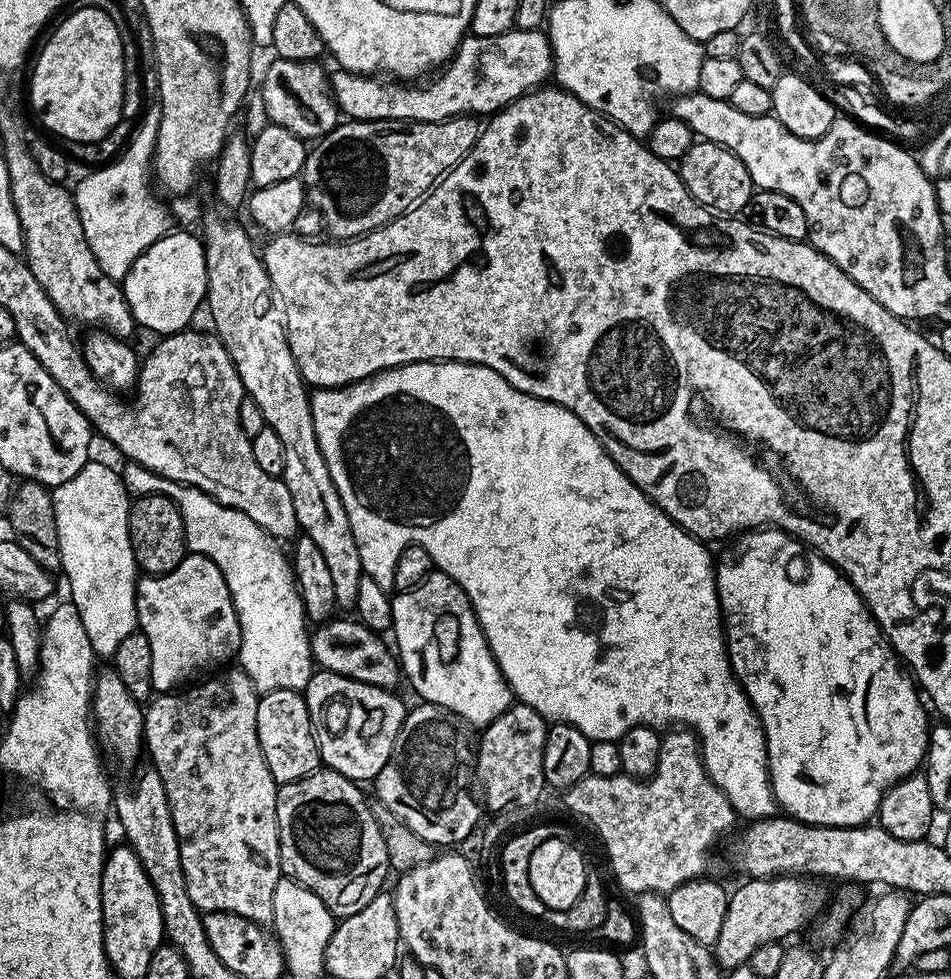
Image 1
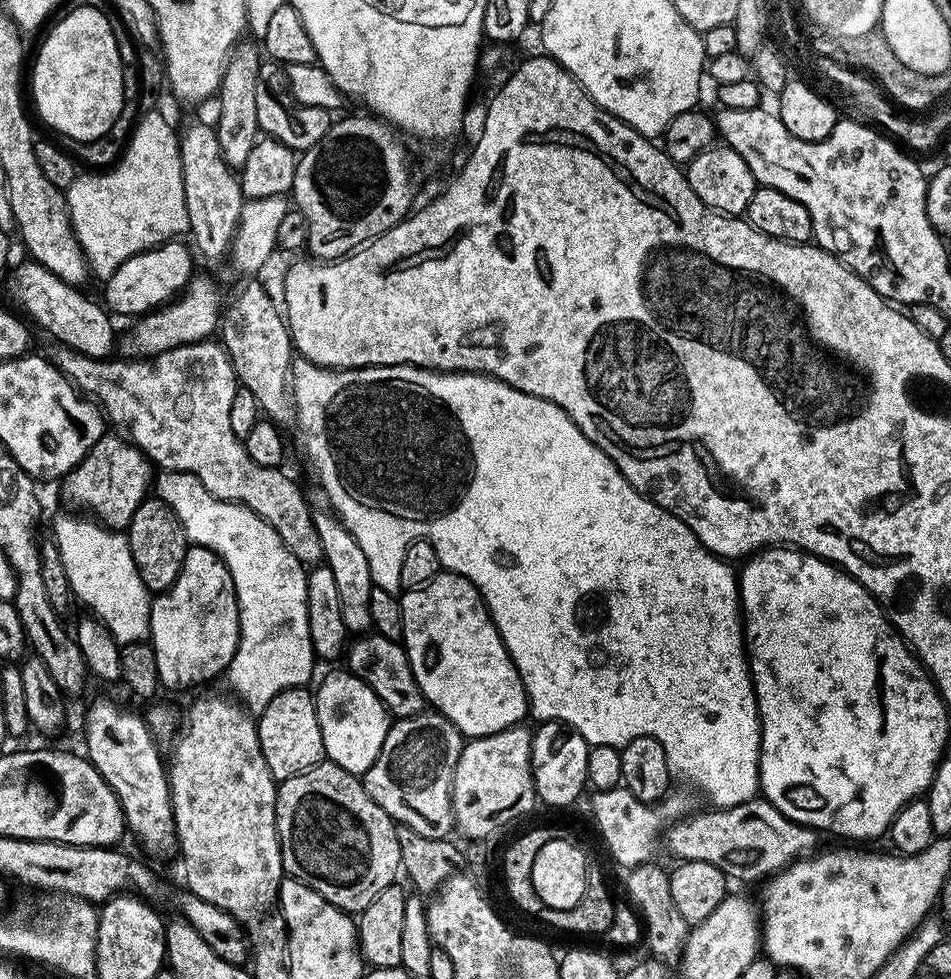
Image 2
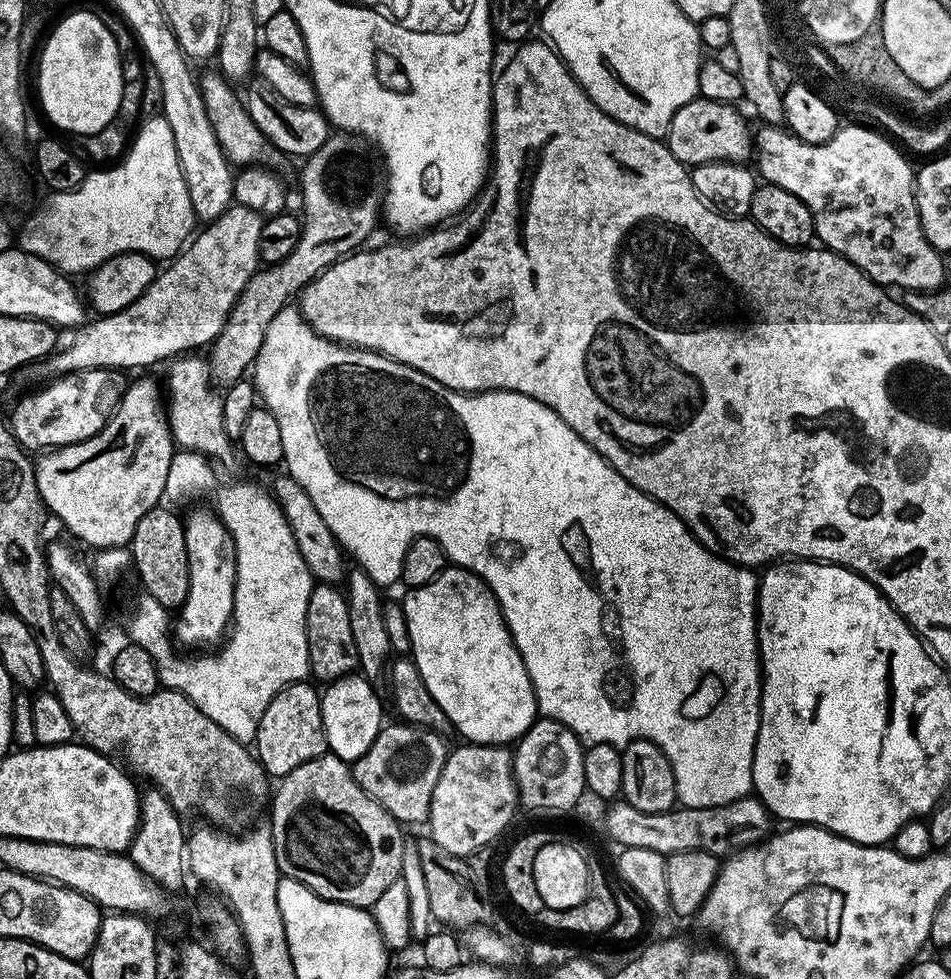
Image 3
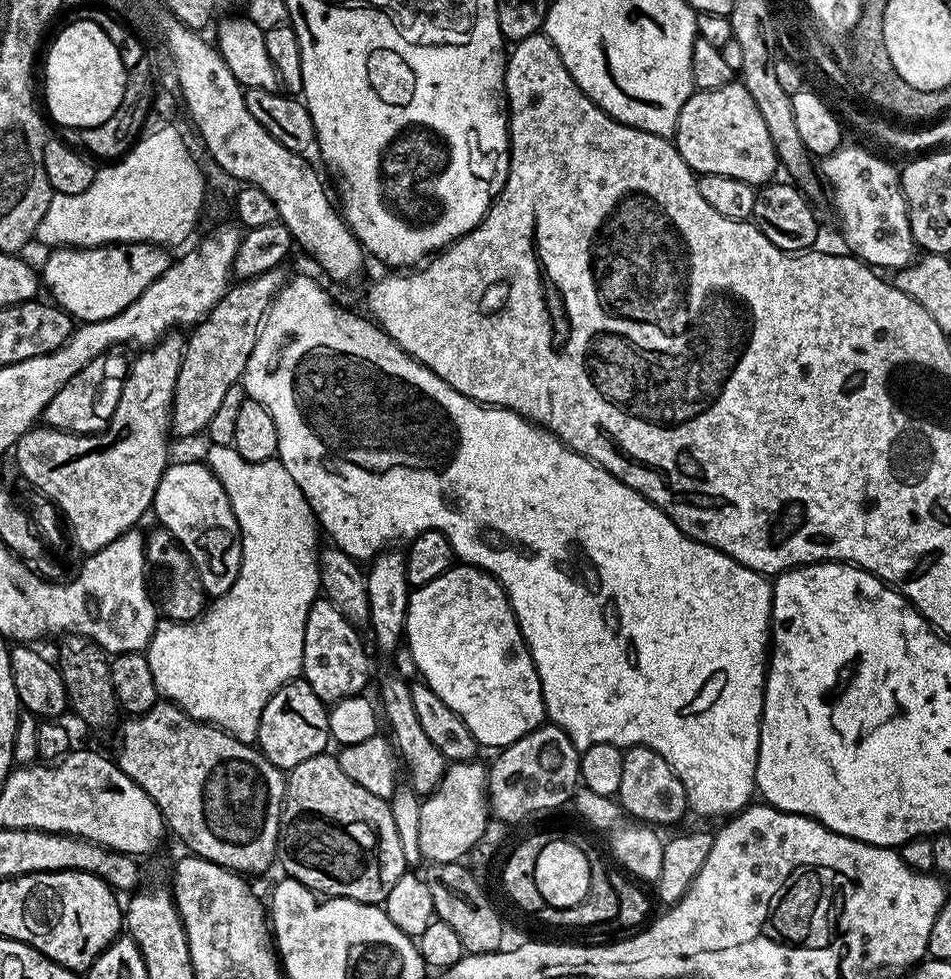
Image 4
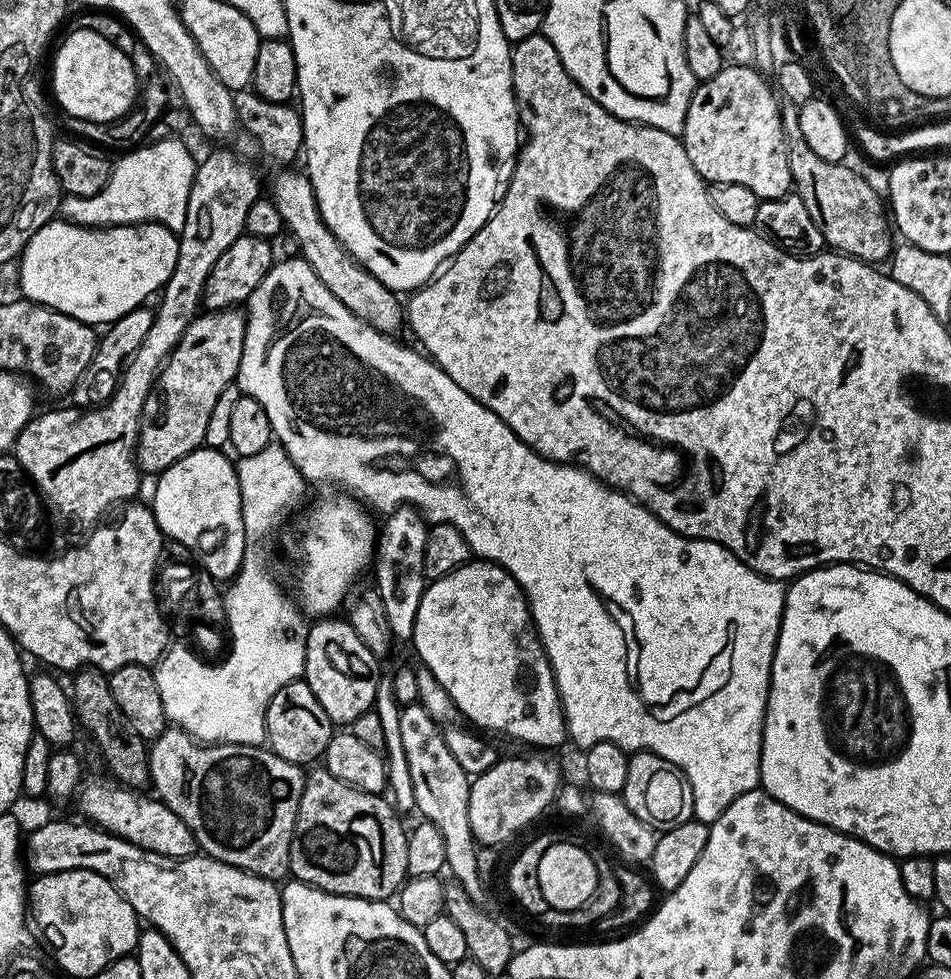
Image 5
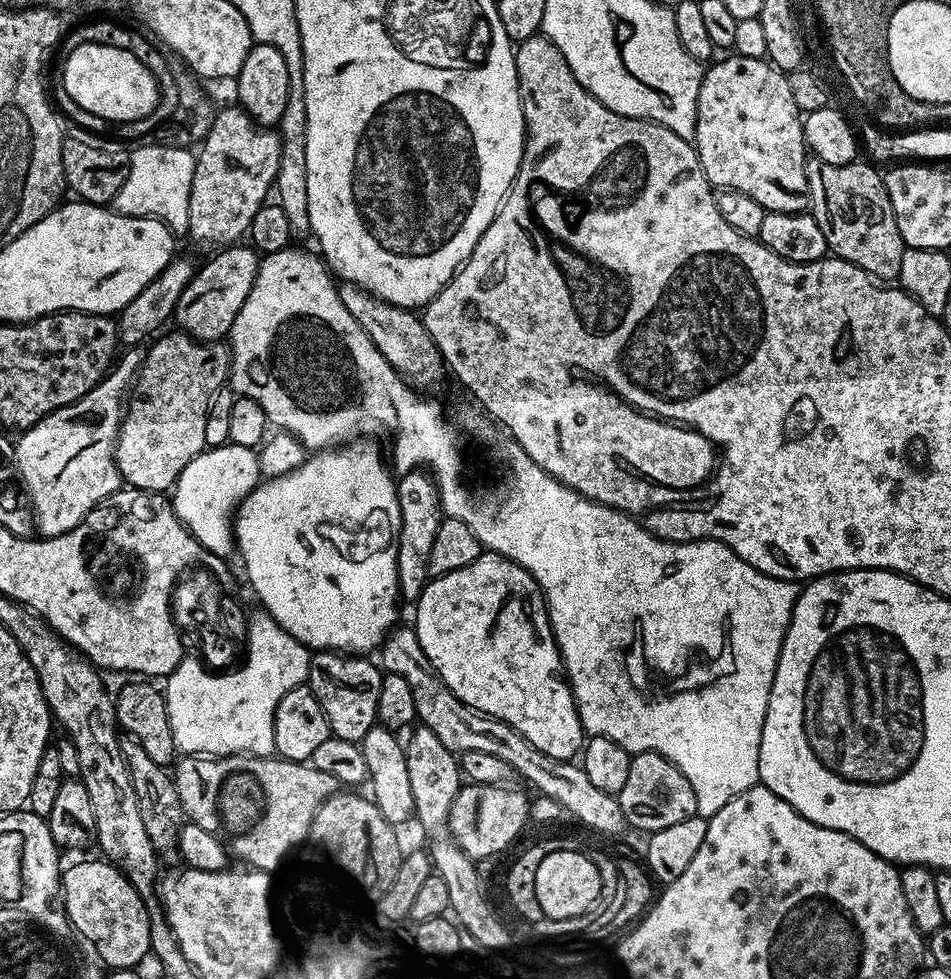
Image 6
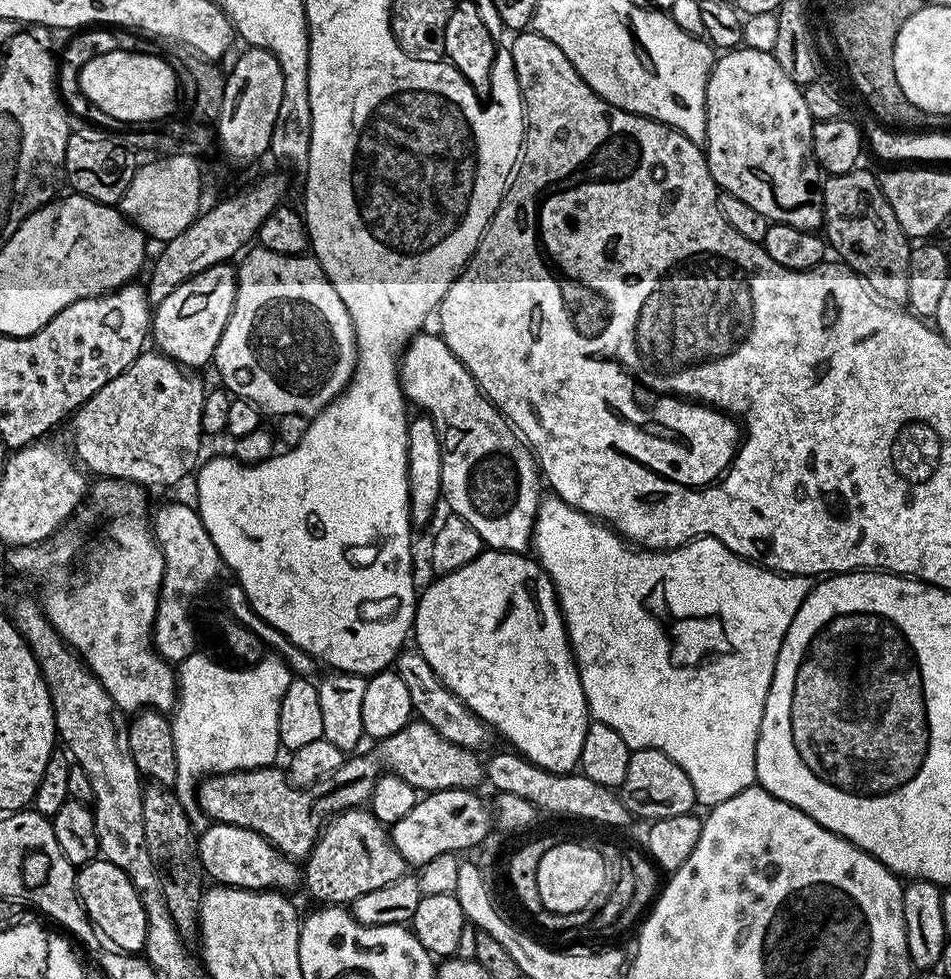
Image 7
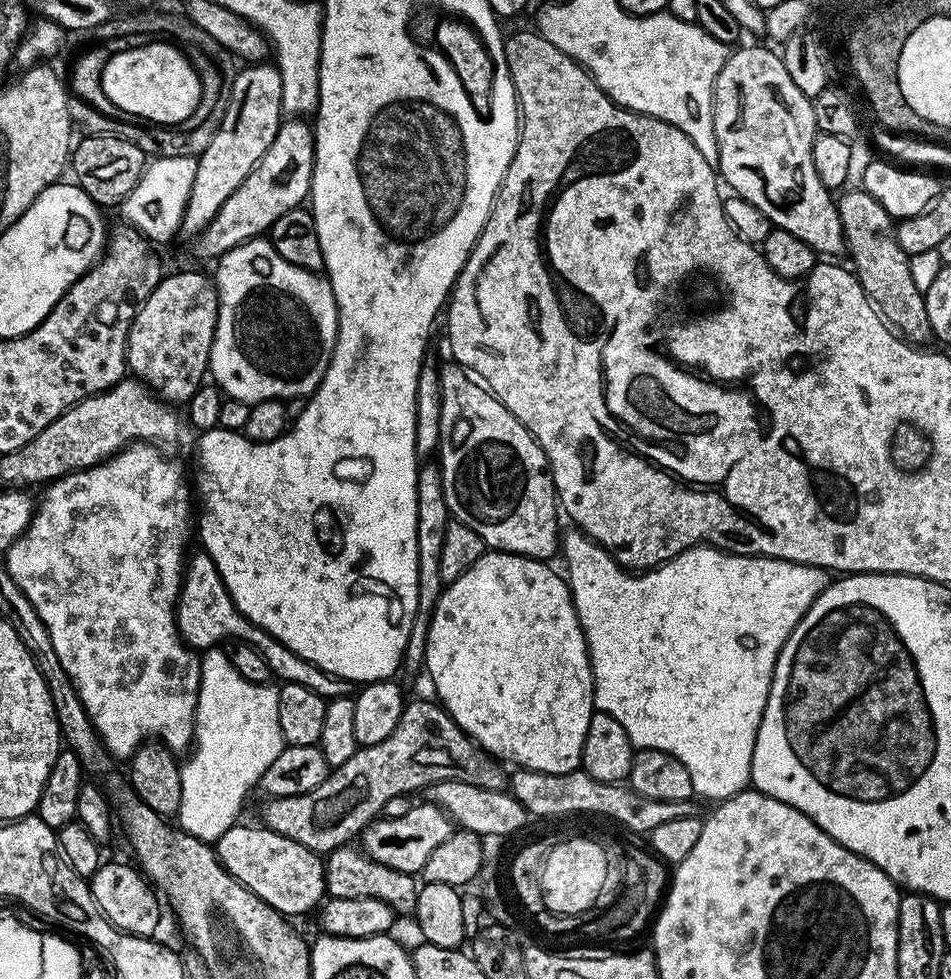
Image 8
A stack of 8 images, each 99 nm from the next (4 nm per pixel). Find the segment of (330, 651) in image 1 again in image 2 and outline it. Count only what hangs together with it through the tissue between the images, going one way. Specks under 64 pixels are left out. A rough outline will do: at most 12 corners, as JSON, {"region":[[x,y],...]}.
{"region":[[357,635],[347,671],[393,717],[425,711],[401,641]]}

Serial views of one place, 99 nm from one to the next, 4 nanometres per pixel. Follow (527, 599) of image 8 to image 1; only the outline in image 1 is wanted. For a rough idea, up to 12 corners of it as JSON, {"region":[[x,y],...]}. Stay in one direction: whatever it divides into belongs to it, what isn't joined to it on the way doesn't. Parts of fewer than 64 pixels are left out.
{"region":[[434,570],[392,596],[421,701],[473,726],[512,687],[462,586]]}

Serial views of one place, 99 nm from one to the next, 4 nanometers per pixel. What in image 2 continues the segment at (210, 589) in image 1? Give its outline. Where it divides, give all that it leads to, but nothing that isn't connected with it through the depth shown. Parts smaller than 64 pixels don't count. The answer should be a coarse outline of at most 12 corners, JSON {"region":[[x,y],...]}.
{"region":[[189,547],[151,601],[165,689],[227,673],[240,645],[230,570]]}

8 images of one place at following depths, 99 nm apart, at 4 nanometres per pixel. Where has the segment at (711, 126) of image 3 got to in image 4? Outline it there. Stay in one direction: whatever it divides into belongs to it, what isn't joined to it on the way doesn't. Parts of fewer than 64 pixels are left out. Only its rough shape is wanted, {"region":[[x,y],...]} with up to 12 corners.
{"region":[[743,82],[693,91],[674,143],[700,176],[763,186],[770,130]]}

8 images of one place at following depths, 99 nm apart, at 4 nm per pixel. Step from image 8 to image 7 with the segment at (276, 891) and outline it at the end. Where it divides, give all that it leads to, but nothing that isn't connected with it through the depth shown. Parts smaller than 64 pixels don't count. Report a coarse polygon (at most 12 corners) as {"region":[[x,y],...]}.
{"region":[[209,823],[196,852],[207,879],[289,890],[293,857],[262,834]]}

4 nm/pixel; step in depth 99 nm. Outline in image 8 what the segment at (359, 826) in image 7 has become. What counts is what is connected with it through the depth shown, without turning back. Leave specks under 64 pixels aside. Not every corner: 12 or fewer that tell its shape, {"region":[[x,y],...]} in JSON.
{"region":[[356,846],[324,860],[327,895],[378,898],[401,917],[416,911],[417,877]]}

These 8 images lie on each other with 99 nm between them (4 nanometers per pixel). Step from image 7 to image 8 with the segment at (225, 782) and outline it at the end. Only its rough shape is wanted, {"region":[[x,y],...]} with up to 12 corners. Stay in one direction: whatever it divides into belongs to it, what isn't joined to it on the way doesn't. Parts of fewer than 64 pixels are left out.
{"region":[[409,699],[390,738],[322,786],[271,797],[263,827],[311,852],[355,841],[386,802],[505,765],[443,706]]}

